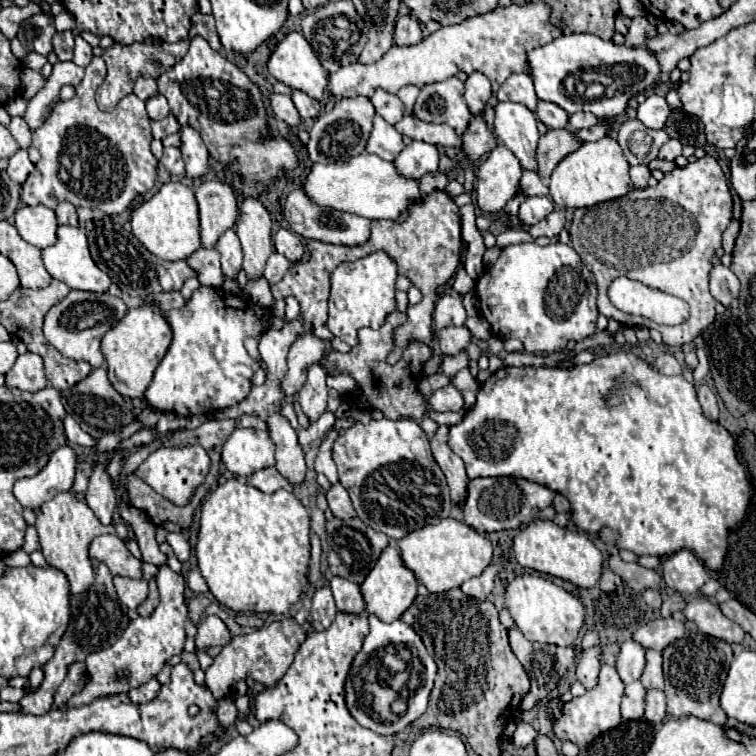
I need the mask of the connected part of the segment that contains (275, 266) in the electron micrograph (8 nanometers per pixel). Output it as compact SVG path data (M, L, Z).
M274 252L274 254L268 258L266 270L264 270L264 278L266 278L270 284L276 284L276 282L280 282L280 280L284 278L284 274L288 272L288 268L290 268L290 262L288 262L282 254Z

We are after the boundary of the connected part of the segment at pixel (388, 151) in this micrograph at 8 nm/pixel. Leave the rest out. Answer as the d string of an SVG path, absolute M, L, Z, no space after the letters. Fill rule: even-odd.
M376 116L374 118L374 130L370 134L366 152L378 154L384 160L394 160L402 152L402 148L404 148L402 134L394 126L386 124L380 116Z

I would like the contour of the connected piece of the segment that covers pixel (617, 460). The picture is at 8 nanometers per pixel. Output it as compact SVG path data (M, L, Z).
M620 350L608 356L596 356L590 364L574 364L574 366L540 366L540 368L514 368L504 366L496 374L490 376L488 382L482 384L478 392L476 406L462 418L460 424L450 428L448 436L450 448L464 460L468 478L480 476L512 476L524 478L530 482L538 482L558 494L562 494L570 502L570 520L576 528L598 536L604 526L618 532L616 548L630 550L638 556L670 556L678 550L692 550L710 570L722 570L724 558L728 552L728 532L738 526L746 514L750 502L750 480L744 464L736 456L736 442L730 432L720 426L716 420L710 420L696 396L696 388L684 376L666 376L660 374L652 364L644 358L636 356L630 350Z

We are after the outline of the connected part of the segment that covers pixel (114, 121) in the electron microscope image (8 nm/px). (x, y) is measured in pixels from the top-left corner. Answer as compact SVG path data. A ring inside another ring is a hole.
M94 58L90 62L90 66L86 66L86 76L84 80L76 86L76 96L72 100L66 100L66 102L58 102L52 110L52 114L46 118L44 126L36 128L34 130L34 146L40 150L42 154L42 160L36 164L34 172L28 176L28 180L24 182L22 186L22 202L28 204L28 206L38 206L38 204L44 204L48 206L48 202L60 202L60 200L66 200L74 206L88 206L88 208L98 208L106 214L120 214L124 212L130 202L148 192L152 186L154 186L154 180L156 180L156 168L158 168L158 160L156 156L150 152L150 142L152 142L152 132L150 132L150 118L146 116L146 108L144 108L144 102L136 96L136 94L128 94L126 98L122 98L118 102L118 106L112 110L112 112L102 112L98 106L96 106L96 100L94 100L94 92L96 88L102 84L106 76L106 64L102 58ZM68 126L86 126L90 132L92 132L92 138L90 138L90 164L92 168L88 170L88 178L86 178L86 196L82 194L76 194L72 192L60 178L58 178L58 168L60 168L60 152L64 148L64 138L66 138L66 130Z

